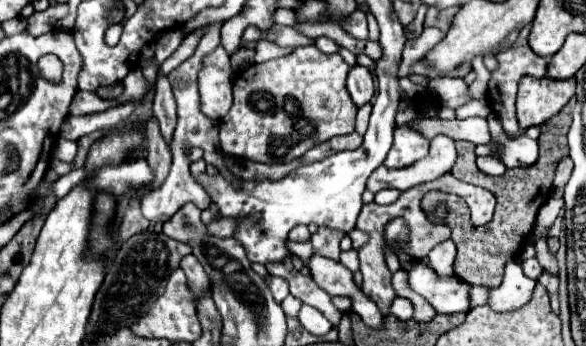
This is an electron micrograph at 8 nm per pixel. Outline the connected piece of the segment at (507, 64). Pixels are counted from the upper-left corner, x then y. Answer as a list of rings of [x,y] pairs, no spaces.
[[[525,25],[525,27],[521,29],[517,41],[515,41],[509,49],[505,49],[505,51],[501,51],[501,53],[495,53],[495,59],[497,59],[499,65],[497,65],[497,69],[491,73],[491,79],[489,79],[489,85],[487,85],[487,101],[489,101],[491,109],[493,109],[493,113],[497,113],[497,117],[501,119],[503,129],[505,129],[507,133],[521,133],[519,123],[517,123],[517,117],[515,117],[515,97],[517,97],[517,83],[519,83],[519,79],[525,77],[525,75],[531,75],[531,77],[541,79],[541,77],[545,77],[545,73],[547,73],[547,61],[545,61],[543,57],[535,55],[535,53],[531,51],[529,43],[527,43],[529,31],[531,31],[531,25]]]

